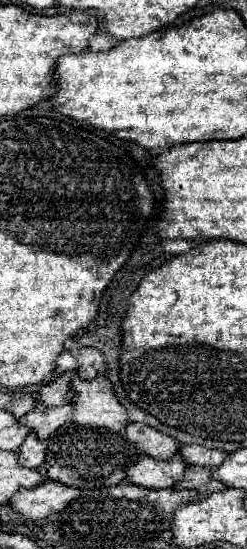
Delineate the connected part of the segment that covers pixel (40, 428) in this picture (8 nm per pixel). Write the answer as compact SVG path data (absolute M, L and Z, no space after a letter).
M67 403L63 407L41 405L39 409L33 409L31 413L27 413L27 417L21 417L19 421L23 421L23 425L31 427L41 439L49 439L51 435L55 435L55 431L59 427L63 427L65 423L71 423L73 413L75 413L75 407L71 403Z

